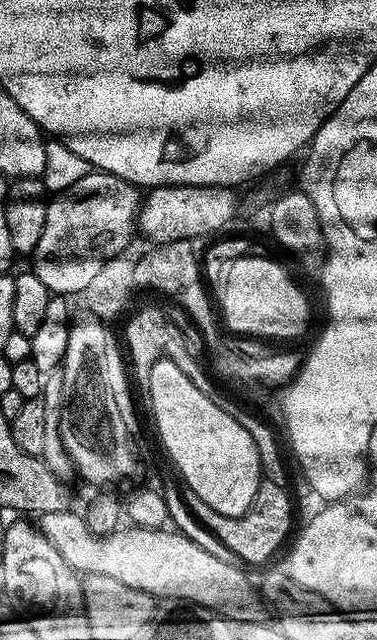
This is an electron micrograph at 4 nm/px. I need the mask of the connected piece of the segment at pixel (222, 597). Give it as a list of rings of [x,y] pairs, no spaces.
[[[75,511],[47,513],[39,519],[41,532],[47,541],[51,541],[51,545],[55,545],[55,549],[59,549],[63,561],[67,561],[73,571],[82,576],[115,577],[115,581],[161,601],[185,599],[189,603],[198,603],[234,624],[252,623],[260,616],[257,614],[263,608],[263,600],[258,588],[240,571],[242,568],[236,562],[228,558],[220,559],[207,548],[200,547],[195,540],[176,535],[170,529],[156,531],[129,525],[126,531],[116,529],[109,534],[97,534]]]

